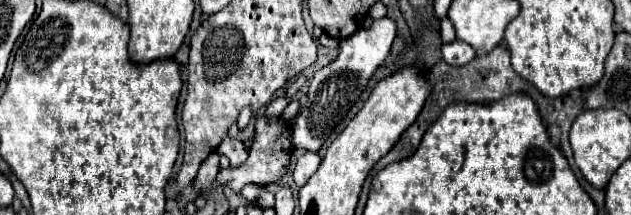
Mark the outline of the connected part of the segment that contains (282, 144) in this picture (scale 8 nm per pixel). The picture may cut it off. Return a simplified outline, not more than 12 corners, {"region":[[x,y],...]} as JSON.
{"region":[[259,115],[249,159],[219,169],[215,185],[239,193],[275,183],[293,153],[291,125]]}

